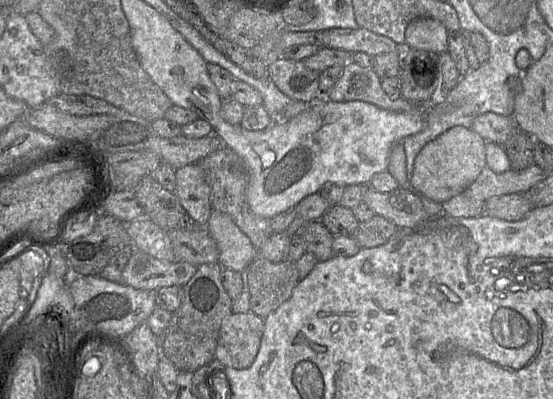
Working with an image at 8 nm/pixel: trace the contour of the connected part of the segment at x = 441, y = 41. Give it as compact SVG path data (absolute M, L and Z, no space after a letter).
M428 17L412 20L405 30L405 41L412 49L432 51L437 54L448 51L448 30L438 20Z

